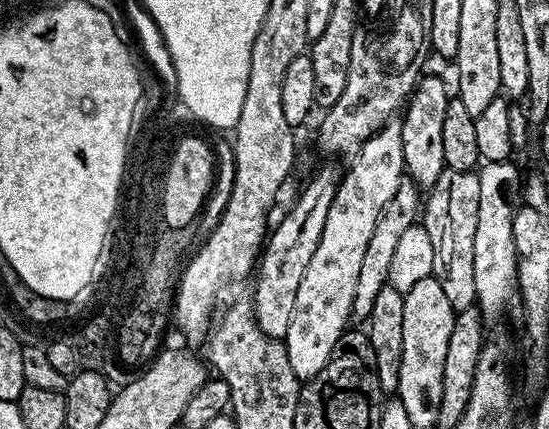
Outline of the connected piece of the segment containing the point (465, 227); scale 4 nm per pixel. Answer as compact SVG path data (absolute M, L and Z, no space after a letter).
M450 171L439 173L435 185L428 188L427 198L423 203L423 225L431 233L431 245L435 245L435 265L432 278L439 281L439 286L451 301L453 312L459 312L474 306L477 302L475 293L475 225L479 225L479 174L472 171Z

